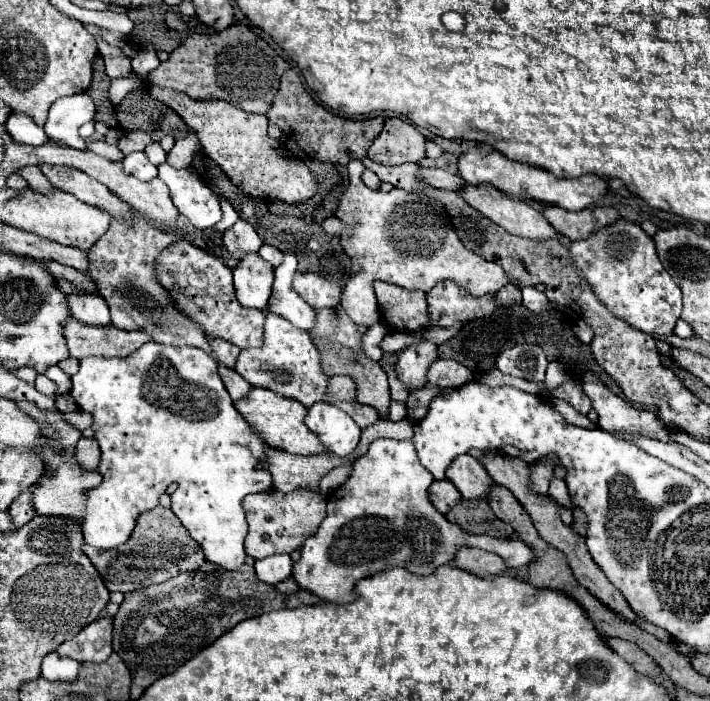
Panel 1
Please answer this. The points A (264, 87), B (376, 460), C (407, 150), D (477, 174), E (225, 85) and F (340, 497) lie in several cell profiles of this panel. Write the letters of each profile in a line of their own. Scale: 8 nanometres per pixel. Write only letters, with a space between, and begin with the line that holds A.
A E
B F
C
D

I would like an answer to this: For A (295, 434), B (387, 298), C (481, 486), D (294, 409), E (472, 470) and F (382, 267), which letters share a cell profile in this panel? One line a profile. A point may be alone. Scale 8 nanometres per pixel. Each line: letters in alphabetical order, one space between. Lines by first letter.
A D
B
C E
F

